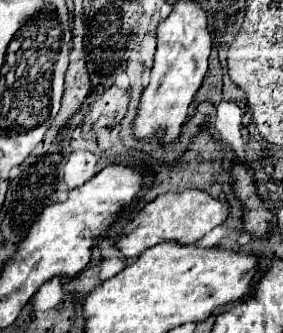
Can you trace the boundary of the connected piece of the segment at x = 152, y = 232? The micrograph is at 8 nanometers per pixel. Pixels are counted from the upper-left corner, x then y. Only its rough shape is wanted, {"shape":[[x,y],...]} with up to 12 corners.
{"shape":[[204,191],[158,195],[124,227],[126,259],[202,239],[228,207]]}

